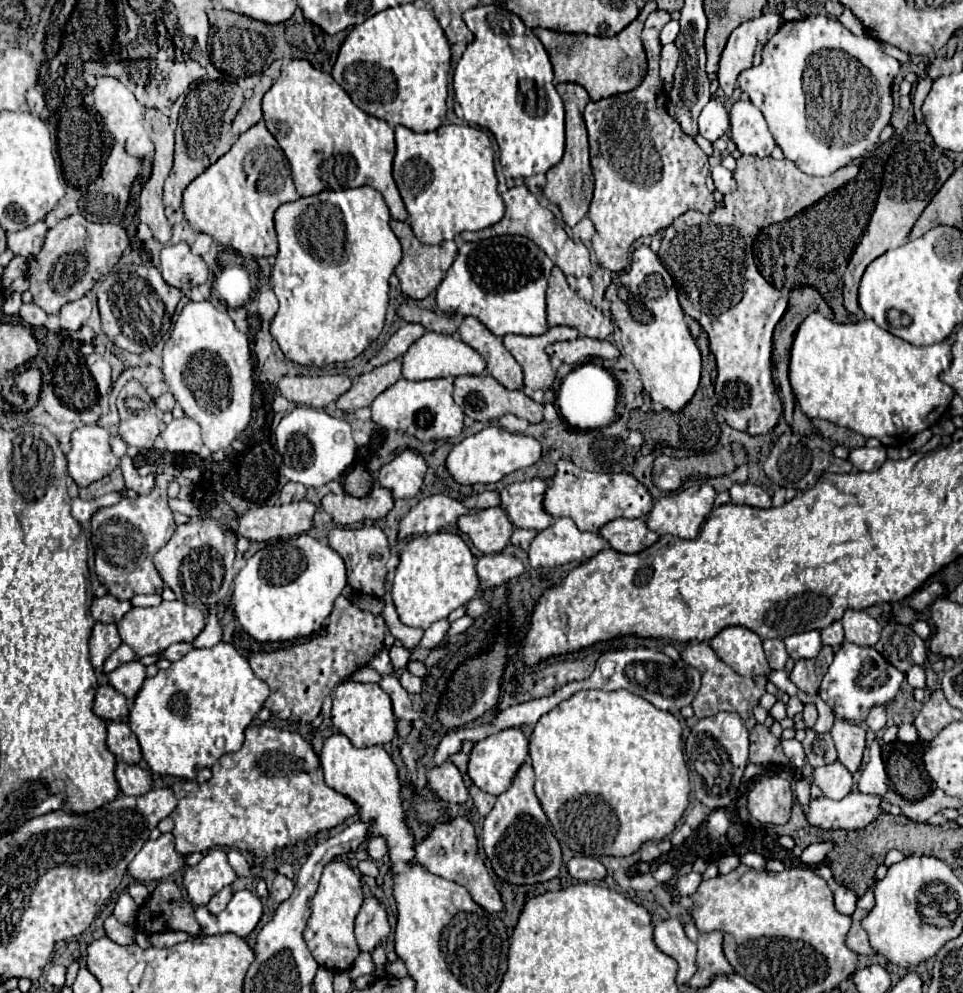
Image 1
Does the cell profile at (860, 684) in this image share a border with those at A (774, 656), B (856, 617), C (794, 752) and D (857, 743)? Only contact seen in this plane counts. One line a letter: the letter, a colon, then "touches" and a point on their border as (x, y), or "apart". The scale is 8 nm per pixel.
A: apart
B: touches (858, 644)
C: apart
D: touches (849, 720)

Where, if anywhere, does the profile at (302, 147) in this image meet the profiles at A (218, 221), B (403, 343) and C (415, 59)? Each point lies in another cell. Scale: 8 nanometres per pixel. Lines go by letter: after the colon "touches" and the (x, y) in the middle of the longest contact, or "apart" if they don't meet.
A: touches (284, 154)
B: apart
C: touches (359, 106)

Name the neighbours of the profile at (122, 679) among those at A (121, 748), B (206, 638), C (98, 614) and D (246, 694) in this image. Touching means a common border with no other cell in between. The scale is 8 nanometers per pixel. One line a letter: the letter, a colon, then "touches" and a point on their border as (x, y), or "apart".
A: apart
B: apart
C: apart
D: touches (138, 692)

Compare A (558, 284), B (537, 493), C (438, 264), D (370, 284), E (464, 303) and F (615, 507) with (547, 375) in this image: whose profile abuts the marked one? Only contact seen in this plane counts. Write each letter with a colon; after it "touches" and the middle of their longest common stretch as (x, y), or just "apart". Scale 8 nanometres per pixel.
A: touches (567, 326)
B: apart
C: apart
D: apart
E: touches (525, 334)
F: apart

